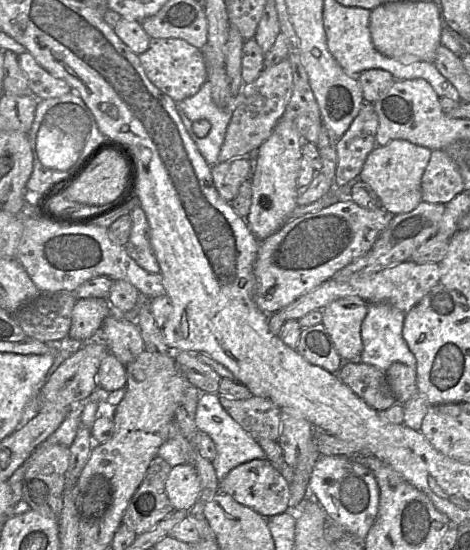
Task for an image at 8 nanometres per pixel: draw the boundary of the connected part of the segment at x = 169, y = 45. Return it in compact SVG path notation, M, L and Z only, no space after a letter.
M150 38L148 49L138 57L152 84L176 103L195 95L207 81L207 67L201 49L182 39Z

